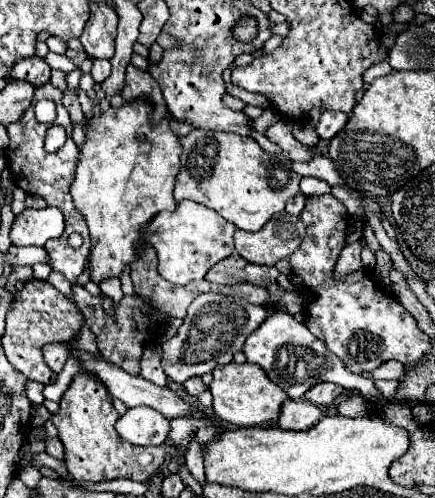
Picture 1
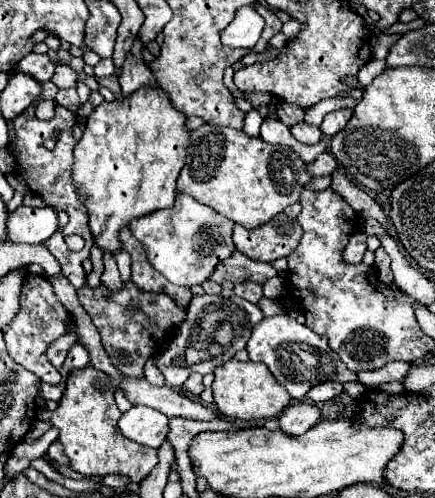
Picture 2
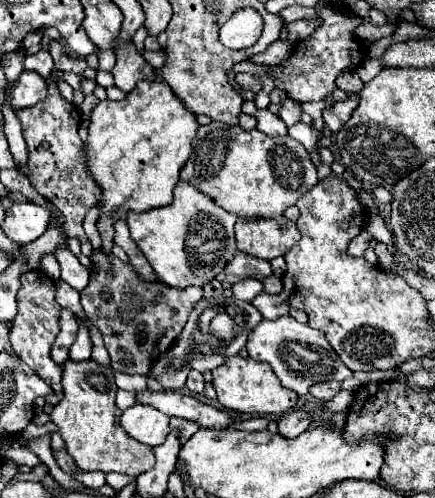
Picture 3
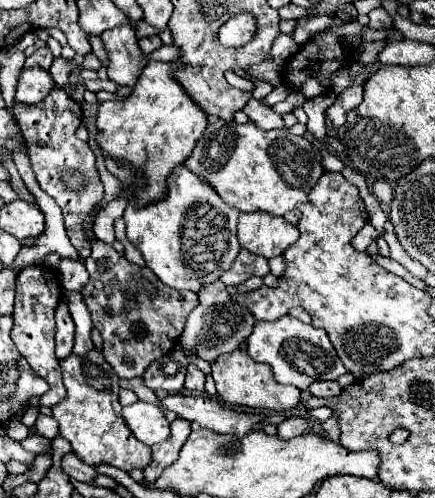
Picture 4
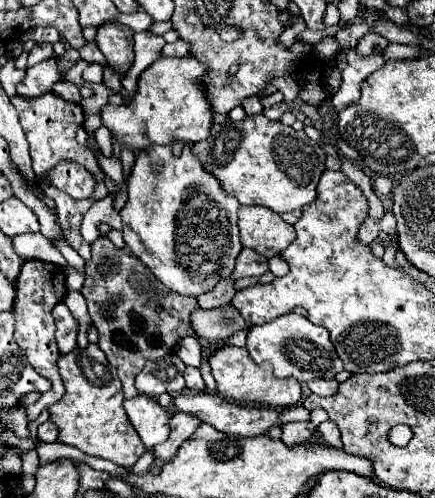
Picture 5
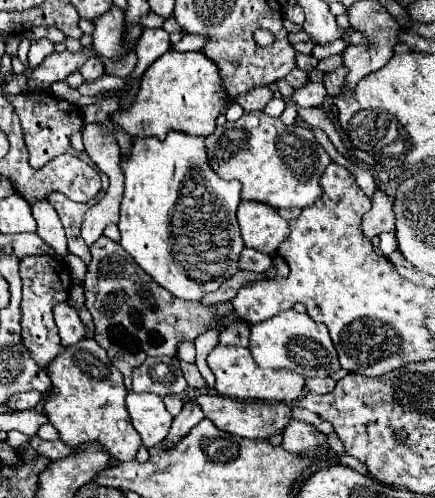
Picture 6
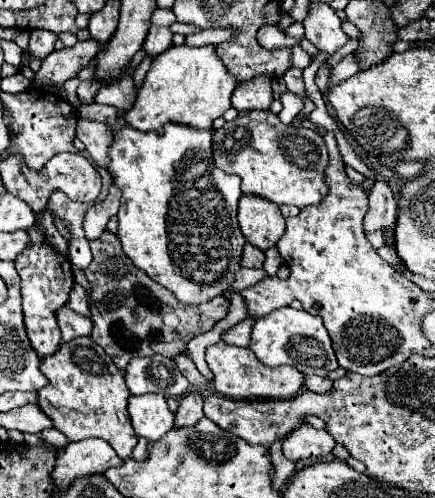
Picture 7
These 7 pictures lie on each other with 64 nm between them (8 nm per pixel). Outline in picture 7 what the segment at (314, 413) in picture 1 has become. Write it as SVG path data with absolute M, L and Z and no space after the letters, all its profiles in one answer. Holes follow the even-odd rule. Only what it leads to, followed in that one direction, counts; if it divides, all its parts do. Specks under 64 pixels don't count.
M302 424L294 428L282 440L282 452L288 460L302 460L302 458L320 458L328 456L334 448L334 440L326 430L316 430L310 424Z

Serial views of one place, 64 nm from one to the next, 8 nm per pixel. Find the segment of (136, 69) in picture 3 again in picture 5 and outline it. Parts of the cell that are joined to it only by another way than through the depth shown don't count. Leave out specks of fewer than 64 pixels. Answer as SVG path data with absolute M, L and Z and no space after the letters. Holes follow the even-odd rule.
M104 24L98 28L96 44L110 68L126 76L132 66L132 36L134 32L122 24Z

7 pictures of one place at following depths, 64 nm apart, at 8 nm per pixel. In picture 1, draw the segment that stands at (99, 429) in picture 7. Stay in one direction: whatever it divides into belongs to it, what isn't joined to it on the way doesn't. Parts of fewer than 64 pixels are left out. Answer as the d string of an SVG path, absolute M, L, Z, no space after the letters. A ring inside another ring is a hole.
M78 372L74 376L70 388L60 400L58 414L48 413L43 405L33 406L30 420L32 426L42 425L49 418L58 428L58 438L66 448L64 462L72 480L76 482L104 482L114 478L148 482L152 476L156 476L156 472L160 472L164 456L170 450L168 444L156 448L144 448L122 440L114 430L114 424L120 416L112 406L112 398L94 376L84 372Z

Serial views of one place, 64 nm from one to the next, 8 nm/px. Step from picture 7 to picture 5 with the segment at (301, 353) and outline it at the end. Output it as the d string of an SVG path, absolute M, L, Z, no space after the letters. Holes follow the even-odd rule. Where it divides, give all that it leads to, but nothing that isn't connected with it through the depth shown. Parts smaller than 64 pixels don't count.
M294 312L278 316L272 322L252 326L248 332L248 344L246 344L252 360L256 364L268 362L274 368L274 376L278 378L296 378L300 384L306 384L308 380L316 378L334 378L338 372L344 370L342 360L338 358L328 330L322 326L314 326L308 318L302 318Z

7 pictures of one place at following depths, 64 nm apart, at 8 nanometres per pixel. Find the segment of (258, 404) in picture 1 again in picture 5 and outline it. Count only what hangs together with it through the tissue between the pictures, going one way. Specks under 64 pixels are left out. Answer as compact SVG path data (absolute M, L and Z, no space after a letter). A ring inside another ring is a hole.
M226 346L216 350L210 356L210 368L212 368L212 376L216 378L216 390L220 396L224 396L226 400L234 400L234 402L254 402L254 404L268 404L268 406L286 406L292 408L300 402L302 396L302 388L294 378L286 378L280 380L272 374L272 368L256 364L246 348L238 348L238 346Z

